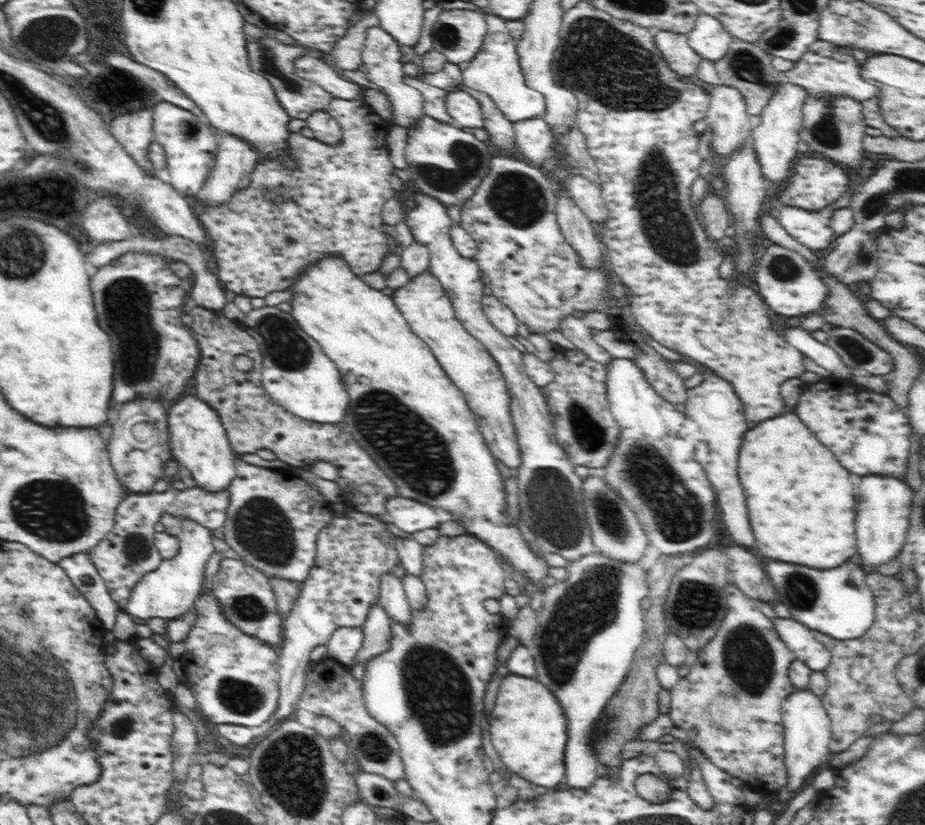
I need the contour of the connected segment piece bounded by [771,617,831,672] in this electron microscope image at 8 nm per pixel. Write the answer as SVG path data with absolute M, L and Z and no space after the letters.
M771 618L772 624L785 645L813 671L822 671L830 664L831 654L827 646L812 634L800 621L790 618Z

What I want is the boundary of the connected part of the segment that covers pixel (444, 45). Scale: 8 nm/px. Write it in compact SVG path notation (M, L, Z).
M444 10L431 29L432 49L440 51L446 61L463 66L479 52L486 33L484 11Z

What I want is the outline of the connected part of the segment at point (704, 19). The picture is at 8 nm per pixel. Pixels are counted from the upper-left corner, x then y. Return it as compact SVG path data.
M700 12L694 28L688 35L688 44L706 61L715 64L726 56L735 38L716 17Z

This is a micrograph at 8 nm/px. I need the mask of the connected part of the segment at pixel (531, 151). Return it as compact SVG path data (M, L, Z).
M543 117L530 118L527 121L514 122L515 144L522 156L530 162L530 166L544 167L550 156L550 148L554 143L554 135Z

